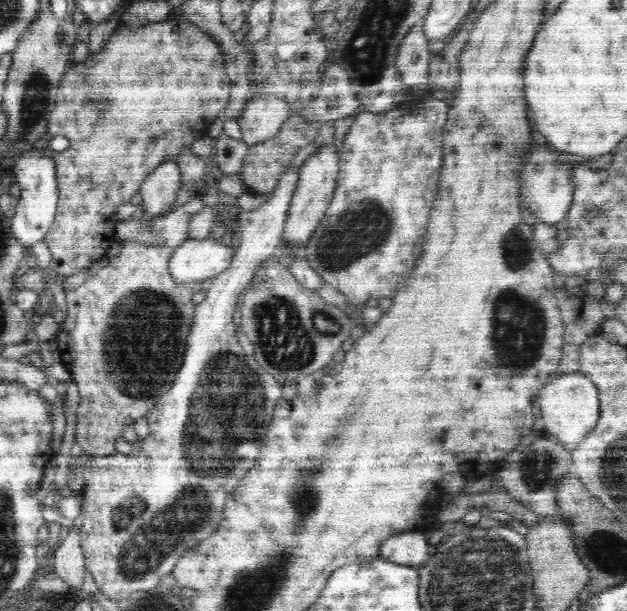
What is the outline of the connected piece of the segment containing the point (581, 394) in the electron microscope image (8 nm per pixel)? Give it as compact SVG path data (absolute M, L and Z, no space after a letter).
M557 373L554 379L540 389L537 397L538 407L544 417L544 429L552 436L572 448L577 446L597 424L600 413L598 388L584 373Z

